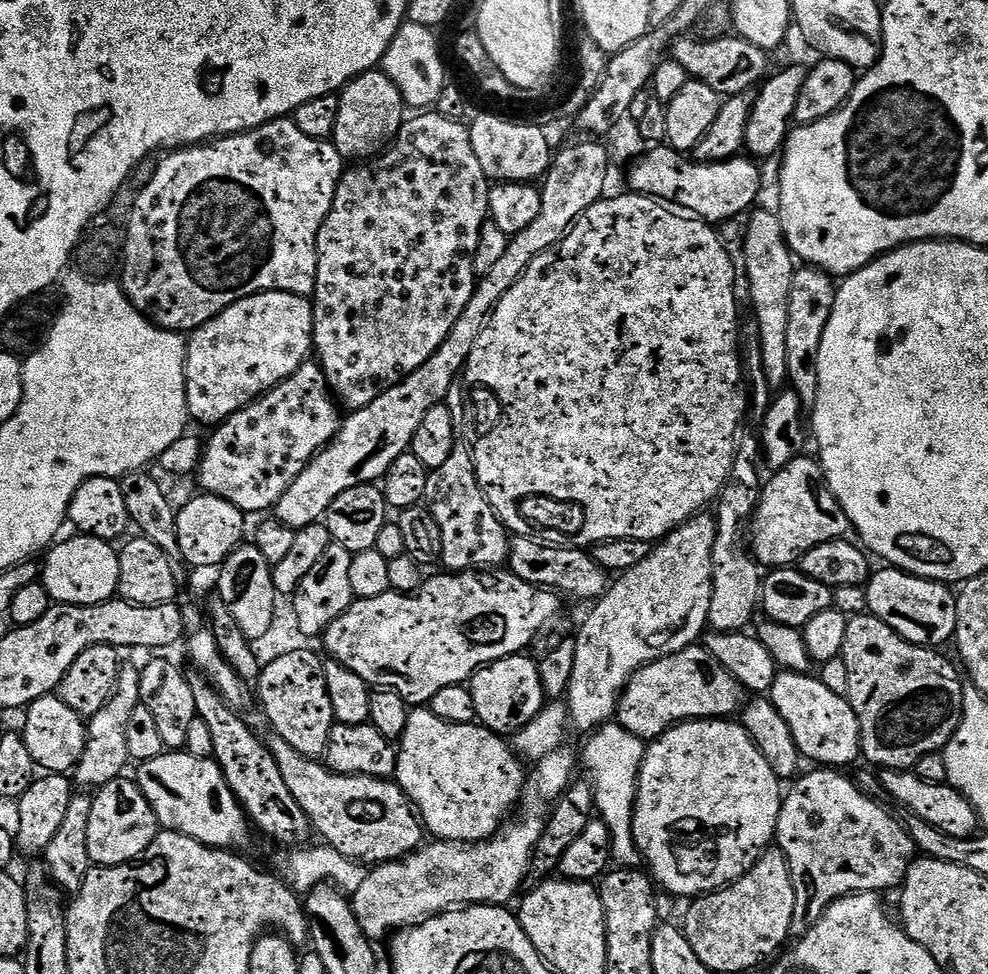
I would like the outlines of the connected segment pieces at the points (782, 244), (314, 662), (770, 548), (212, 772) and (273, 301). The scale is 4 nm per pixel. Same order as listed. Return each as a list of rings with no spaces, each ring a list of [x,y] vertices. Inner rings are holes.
[[[775,211],[755,212],[746,220],[742,241],[744,268],[748,271],[748,292],[752,295],[752,308],[756,311],[754,322],[760,327],[762,364],[766,366],[768,385],[773,390],[780,390],[788,384],[786,325],[790,323],[790,292],[798,264],[784,237],[779,215]]]
[[[304,648],[284,652],[261,667],[258,687],[258,704],[264,707],[264,716],[272,727],[271,731],[290,742],[290,746],[294,746],[298,754],[323,757],[334,723],[330,690],[326,690],[324,660]]]
[[[801,454],[794,462],[790,462],[790,466],[775,469],[771,475],[769,480],[767,477],[760,492],[760,501],[750,525],[750,549],[758,565],[768,570],[787,568],[799,562],[806,550],[814,550],[814,546],[822,546],[822,542],[839,540],[849,535],[848,519],[838,498],[834,498],[834,494],[828,489],[819,459],[812,457],[811,460],[808,454]]]
[[[166,750],[158,758],[143,761],[137,768],[140,769],[134,773],[135,782],[142,790],[146,802],[150,802],[150,810],[154,810],[156,823],[161,829],[189,836],[211,848],[240,850],[247,842],[250,821],[243,806],[236,801],[236,795],[230,790],[215,759],[198,758],[186,750]]]
[[[259,292],[234,302],[222,314],[187,337],[188,357],[186,374],[186,402],[188,414],[200,424],[219,426],[236,412],[257,400],[264,393],[278,386],[294,370],[298,370],[309,359],[313,351],[312,342],[312,300],[295,296],[289,292]]]

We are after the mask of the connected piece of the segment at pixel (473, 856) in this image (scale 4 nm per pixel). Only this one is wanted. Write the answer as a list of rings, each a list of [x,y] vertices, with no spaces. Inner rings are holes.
[[[557,750],[535,761],[536,772],[527,775],[522,803],[514,818],[503,824],[489,840],[465,845],[449,840],[428,842],[432,844],[425,843],[400,860],[375,865],[355,885],[356,893],[350,896],[358,926],[369,940],[379,942],[393,930],[422,924],[457,906],[504,906],[509,903],[507,900],[515,901],[516,891],[524,884],[524,876],[526,880],[529,875],[532,855],[538,846],[538,838],[542,838],[544,825],[552,815],[556,801],[574,780],[572,760],[562,753]]]

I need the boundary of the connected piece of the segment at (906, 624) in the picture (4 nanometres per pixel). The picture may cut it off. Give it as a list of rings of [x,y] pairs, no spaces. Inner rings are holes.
[[[884,566],[881,569],[881,572],[873,571],[868,577],[868,612],[886,622],[890,630],[911,644],[936,650],[941,647],[939,644],[944,644],[947,640],[949,643],[956,635],[957,593],[947,584],[913,576],[901,568]]]

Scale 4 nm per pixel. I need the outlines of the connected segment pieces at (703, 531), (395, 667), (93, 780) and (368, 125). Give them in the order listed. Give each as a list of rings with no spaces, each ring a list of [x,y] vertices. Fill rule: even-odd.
[[[708,515],[694,516],[681,528],[675,528],[653,547],[651,554],[638,562],[638,566],[634,566],[629,572],[619,573],[608,591],[591,605],[592,613],[585,618],[584,625],[576,632],[574,674],[570,674],[570,686],[566,693],[571,723],[577,724],[584,734],[591,733],[615,717],[620,695],[624,693],[624,687],[639,668],[645,668],[650,662],[691,648],[705,635],[709,627],[711,556],[714,554],[717,519],[715,515]]]
[[[473,570],[443,575],[429,575],[423,586],[411,594],[390,590],[386,594],[378,594],[378,598],[353,599],[350,607],[341,616],[334,618],[334,622],[330,622],[330,626],[323,634],[322,643],[324,643],[325,650],[328,651],[327,655],[342,666],[346,666],[346,670],[354,670],[354,674],[358,674],[358,678],[362,678],[362,682],[366,682],[369,688],[373,690],[385,688],[391,692],[396,692],[409,706],[424,706],[432,701],[434,694],[438,694],[438,690],[446,690],[446,686],[471,681],[473,674],[478,669],[494,663],[495,660],[523,653],[527,649],[524,647],[527,644],[529,647],[536,637],[557,619],[556,611],[559,610],[560,603],[562,603],[561,597],[555,591],[540,588],[530,582],[522,582],[522,578],[518,578],[510,570]]]
[[[121,667],[120,677],[112,696],[87,721],[88,737],[82,750],[82,758],[76,763],[74,780],[84,790],[99,790],[105,788],[111,780],[119,780],[125,775],[124,767],[130,764],[126,750],[126,726],[134,715],[134,710],[140,705],[140,668]],[[92,788],[92,789],[88,789]]]
[[[373,70],[351,80],[339,97],[338,126],[331,139],[338,154],[348,162],[364,162],[381,155],[395,141],[406,119],[406,105],[398,86],[383,71]]]

